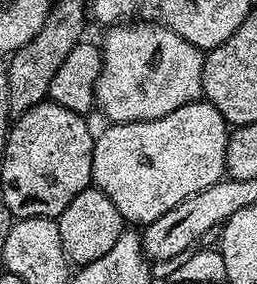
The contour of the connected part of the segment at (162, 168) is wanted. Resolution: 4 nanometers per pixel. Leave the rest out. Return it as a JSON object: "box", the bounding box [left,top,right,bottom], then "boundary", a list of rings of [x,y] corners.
{"box":[92,99,231,227],"boundary":[[[199,99],[151,121],[124,121],[111,124],[101,134],[97,134],[92,155],[92,181],[120,211],[123,222],[130,221],[134,227],[151,225],[160,215],[172,211],[176,203],[184,203],[188,195],[212,187],[212,183],[223,180],[226,172],[226,152],[231,126],[227,125],[224,115],[216,111],[209,101]]]}

